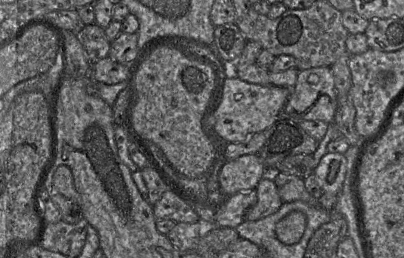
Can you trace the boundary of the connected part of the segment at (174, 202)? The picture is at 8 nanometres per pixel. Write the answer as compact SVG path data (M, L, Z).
M169 189L163 193L152 208L156 220L173 220L176 223L196 223L200 219L187 200Z

